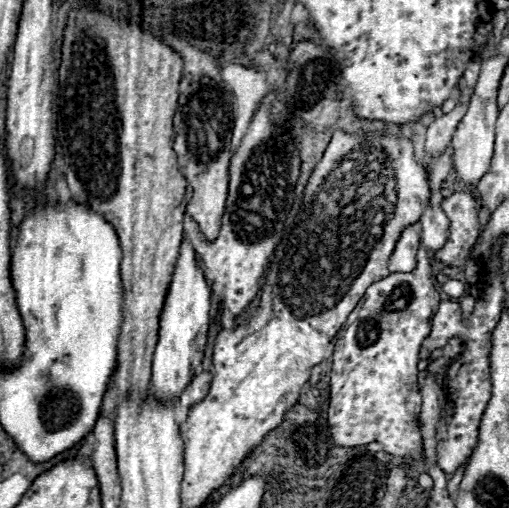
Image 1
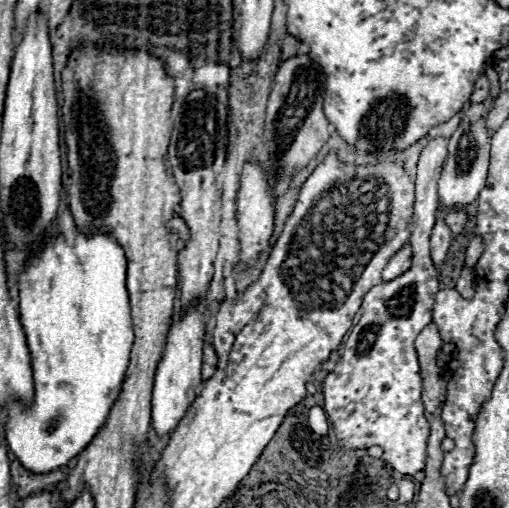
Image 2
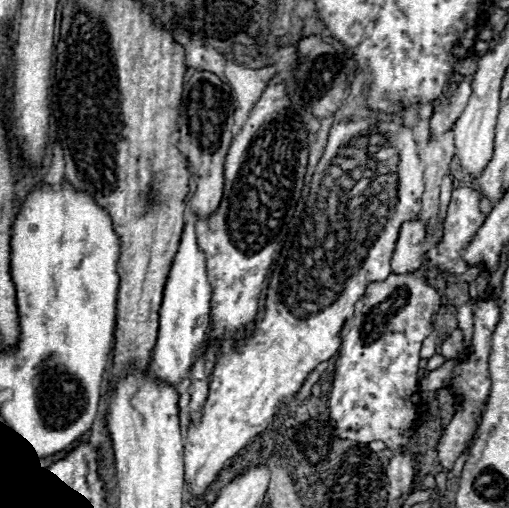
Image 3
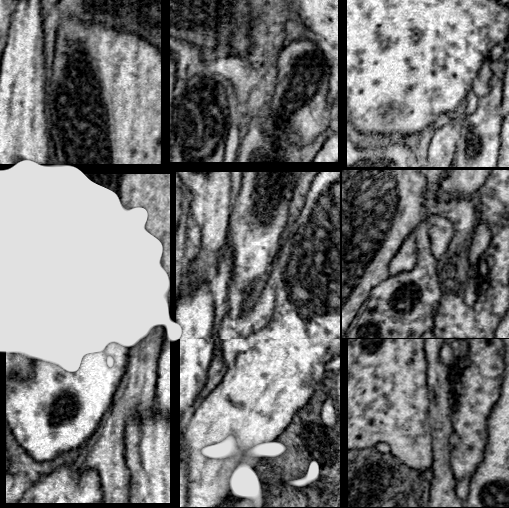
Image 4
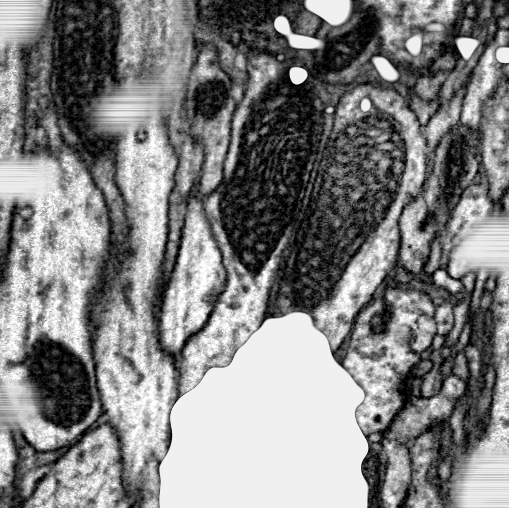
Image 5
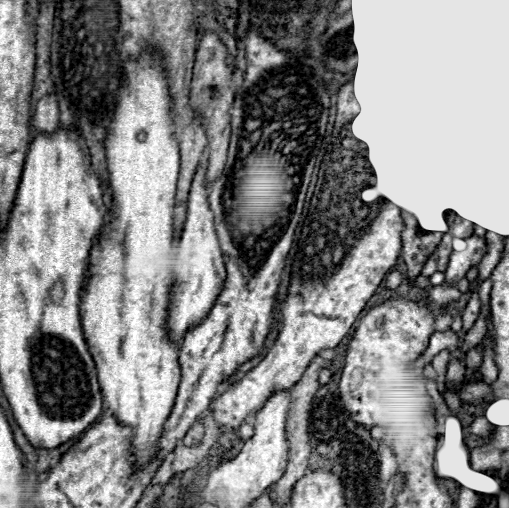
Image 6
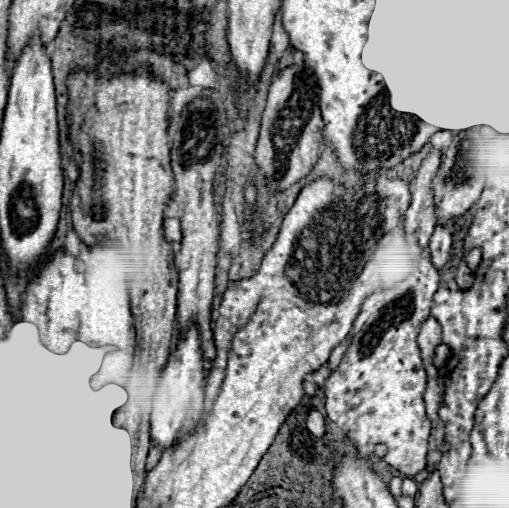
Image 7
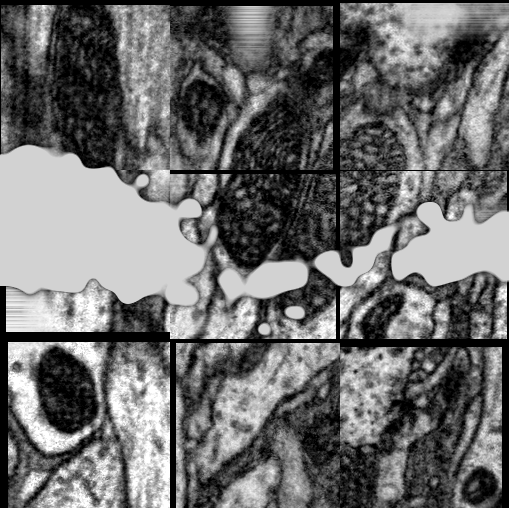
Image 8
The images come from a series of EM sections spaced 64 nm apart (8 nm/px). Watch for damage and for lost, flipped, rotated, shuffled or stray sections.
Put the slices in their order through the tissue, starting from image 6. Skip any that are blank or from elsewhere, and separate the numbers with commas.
6, 5, 8, 3, 1, 4, 2, 7

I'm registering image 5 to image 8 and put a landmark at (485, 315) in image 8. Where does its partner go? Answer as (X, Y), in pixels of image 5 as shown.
(487, 314)

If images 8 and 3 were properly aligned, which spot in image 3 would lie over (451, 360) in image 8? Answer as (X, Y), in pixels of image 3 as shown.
(459, 353)

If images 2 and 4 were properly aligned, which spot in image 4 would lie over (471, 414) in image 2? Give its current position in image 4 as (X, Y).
(479, 412)

